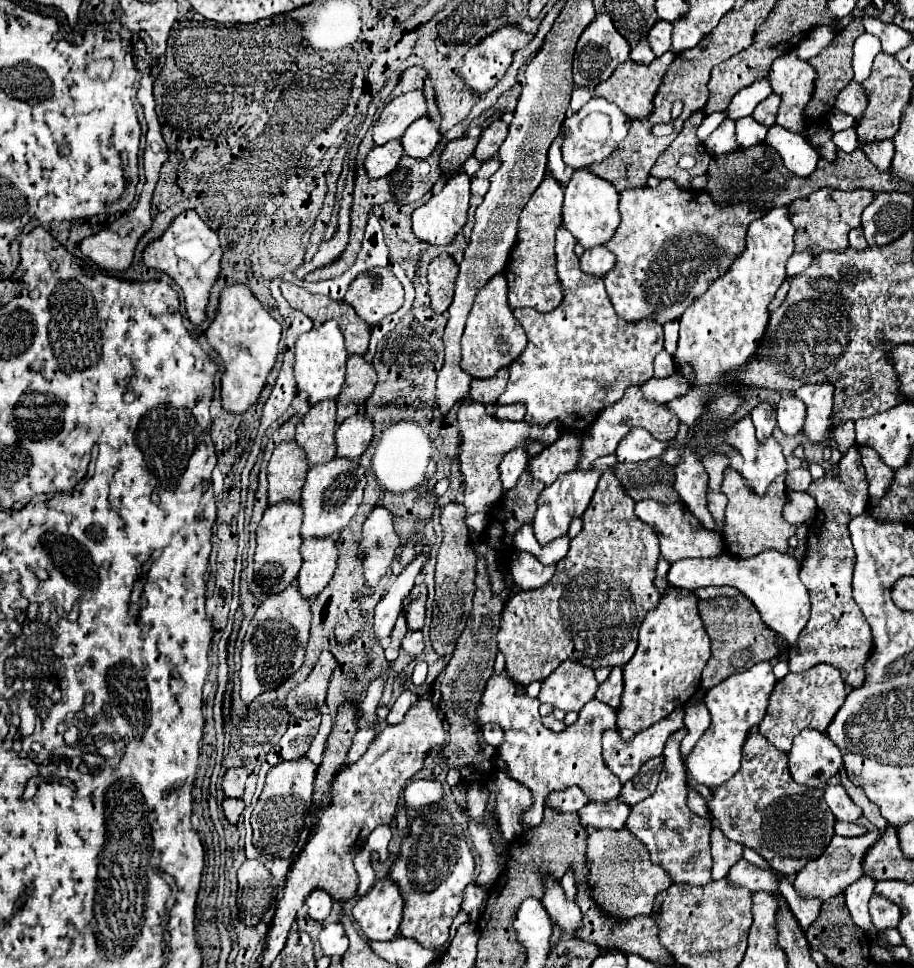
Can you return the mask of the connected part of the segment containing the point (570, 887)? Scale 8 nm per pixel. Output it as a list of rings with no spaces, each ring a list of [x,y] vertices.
[[[568,867],[568,871],[566,871],[566,875],[562,877],[562,887],[564,887],[565,895],[568,899],[574,900],[576,897],[576,885],[574,885],[574,869],[570,869]]]

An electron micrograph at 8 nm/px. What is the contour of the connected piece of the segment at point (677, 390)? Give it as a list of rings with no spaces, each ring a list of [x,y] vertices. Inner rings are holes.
[[[676,373],[664,379],[650,379],[642,383],[642,393],[646,399],[656,403],[668,403],[680,395],[686,395],[686,383]]]

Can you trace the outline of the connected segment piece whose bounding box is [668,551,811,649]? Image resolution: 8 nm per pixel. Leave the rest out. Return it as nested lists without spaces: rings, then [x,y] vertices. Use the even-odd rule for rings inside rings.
[[[766,551],[748,559],[738,559],[730,555],[714,557],[714,559],[682,559],[672,563],[668,571],[668,581],[682,589],[700,589],[708,585],[732,585],[740,589],[742,595],[746,595],[764,623],[782,635],[790,649],[798,643],[798,637],[810,618],[811,603],[806,587],[802,585],[800,577],[800,565],[790,553],[778,553],[778,551]]]

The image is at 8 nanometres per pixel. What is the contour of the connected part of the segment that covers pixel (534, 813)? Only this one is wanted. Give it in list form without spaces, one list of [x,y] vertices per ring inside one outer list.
[[[494,671],[486,681],[486,689],[476,707],[476,723],[498,723],[504,729],[504,741],[500,745],[500,753],[508,765],[508,775],[522,785],[526,785],[536,801],[530,813],[524,815],[524,827],[536,827],[542,821],[544,813],[544,797],[550,791],[560,791],[572,785],[578,785],[586,791],[586,797],[596,803],[614,801],[620,795],[622,783],[608,769],[602,757],[602,733],[606,729],[616,729],[618,709],[602,703],[588,701],[580,711],[576,723],[568,725],[564,731],[546,729],[542,717],[538,713],[540,701],[538,697],[528,697],[524,691],[518,691],[518,683],[508,675],[508,671]]]

